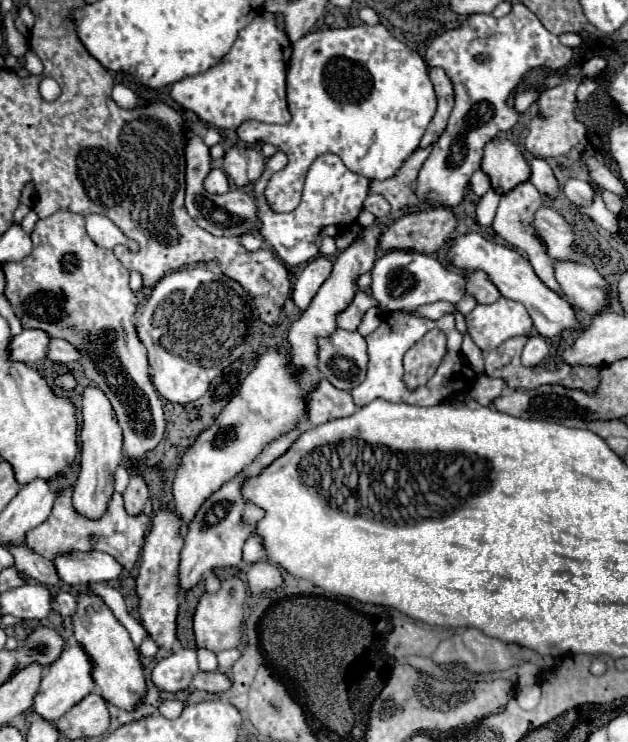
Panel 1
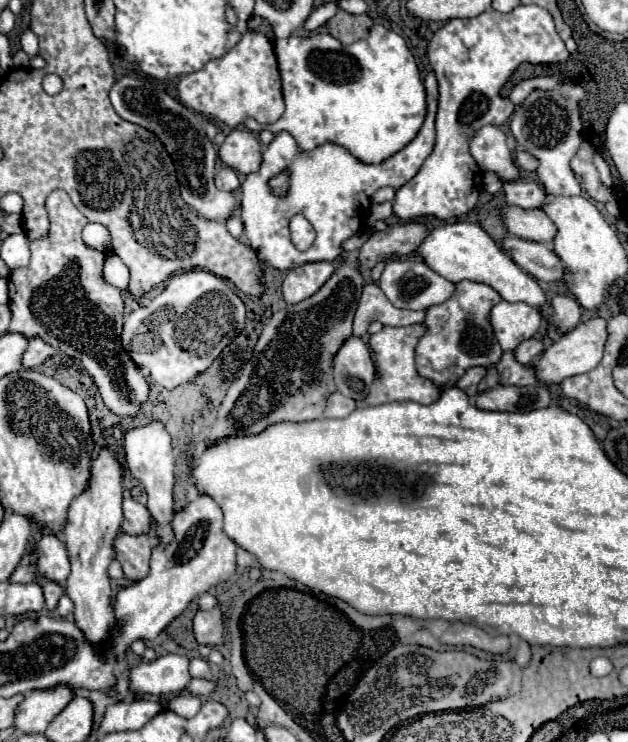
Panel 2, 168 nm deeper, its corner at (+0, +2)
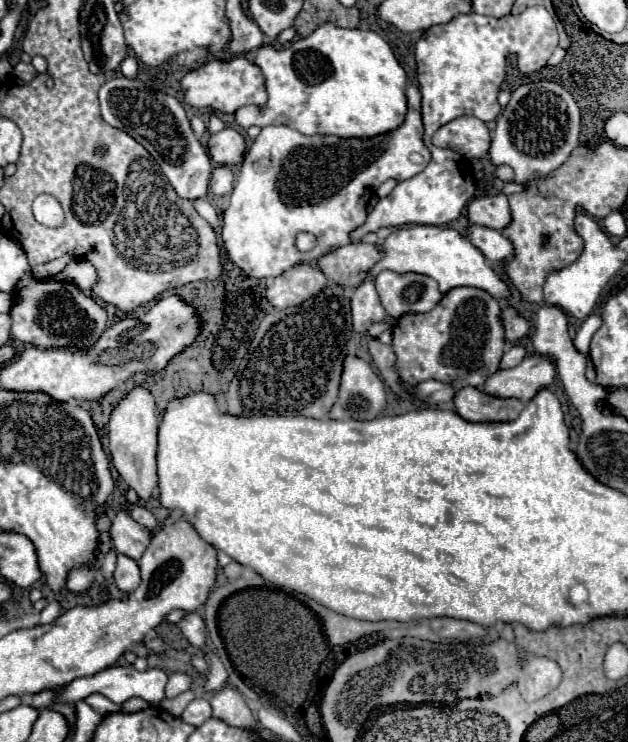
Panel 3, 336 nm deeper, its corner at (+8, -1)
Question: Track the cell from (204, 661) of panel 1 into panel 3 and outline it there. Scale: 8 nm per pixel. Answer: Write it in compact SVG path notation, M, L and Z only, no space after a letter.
M174 673L170 679L168 679L168 685L166 685L166 697L172 699L184 691L190 689L190 677L186 673Z

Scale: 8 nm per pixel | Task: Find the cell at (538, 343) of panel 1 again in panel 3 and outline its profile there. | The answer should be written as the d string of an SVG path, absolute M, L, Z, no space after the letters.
M512 345L512 347L508 347L506 353L504 353L502 363L500 363L500 369L512 369L512 367L516 367L524 357L526 357L524 347L520 347L520 345Z

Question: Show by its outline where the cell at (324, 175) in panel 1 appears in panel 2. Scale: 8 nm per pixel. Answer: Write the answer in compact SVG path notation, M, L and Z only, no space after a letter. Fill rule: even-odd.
M434 72L426 74L424 86L426 86L428 114L426 114L422 130L408 146L404 146L400 152L396 152L394 156L390 156L388 160L380 164L362 164L346 148L336 144L322 144L310 152L300 152L294 138L288 132L280 132L274 136L274 140L266 146L262 154L264 162L260 170L254 174L248 174L240 186L244 234L248 236L250 246L258 250L258 258L262 262L268 262L270 266L278 270L290 270L290 268L296 268L296 264L336 260L342 252L340 248L342 242L362 228L358 224L364 220L368 212L368 198L384 186L392 186L398 190L410 178L416 176L422 162L430 156L434 148L434 136L436 136L434 118L438 110L438 82ZM280 170L290 172L290 192L284 198L274 196L268 188L268 178ZM294 214L304 214L306 220L316 230L314 244L304 252L300 252L290 240L288 222Z

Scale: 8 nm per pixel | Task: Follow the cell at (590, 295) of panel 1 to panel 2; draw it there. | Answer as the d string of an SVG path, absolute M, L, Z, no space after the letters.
M508 236L502 242L502 248L510 254L510 258L528 274L544 282L560 282L564 280L564 266L560 266L560 258L552 254L550 244L528 242L516 236Z

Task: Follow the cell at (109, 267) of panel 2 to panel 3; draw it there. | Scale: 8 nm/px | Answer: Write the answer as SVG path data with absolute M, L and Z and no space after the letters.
M70 261L60 273L50 277L54 281L72 281L82 293L90 293L90 287L98 281L96 269L88 261Z

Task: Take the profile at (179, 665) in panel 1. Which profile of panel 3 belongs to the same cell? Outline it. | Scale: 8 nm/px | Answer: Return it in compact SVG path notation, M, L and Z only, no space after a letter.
M108 667L108 669L102 669L98 671L96 675L90 675L90 677L78 677L74 679L72 683L64 685L64 687L54 687L54 689L44 689L36 695L32 695L30 699L30 705L34 709L48 709L56 703L76 703L76 701L82 701L94 693L100 693L104 697L108 697L110 701L114 703L124 703L126 699L132 699L132 697L140 697L144 701L148 701L150 705L160 705L160 701L164 699L164 687L166 687L166 681L168 681L168 675L162 671L162 669L146 669L146 671L136 671L134 667Z

